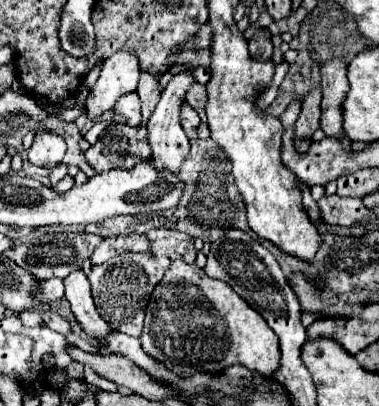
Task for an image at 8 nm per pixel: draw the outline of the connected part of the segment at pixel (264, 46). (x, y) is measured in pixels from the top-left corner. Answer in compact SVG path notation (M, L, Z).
M258 29L256 35L250 39L248 43L248 51L250 51L250 57L254 57L256 61L268 61L270 55L272 55L272 41L270 41L270 31L266 29Z

